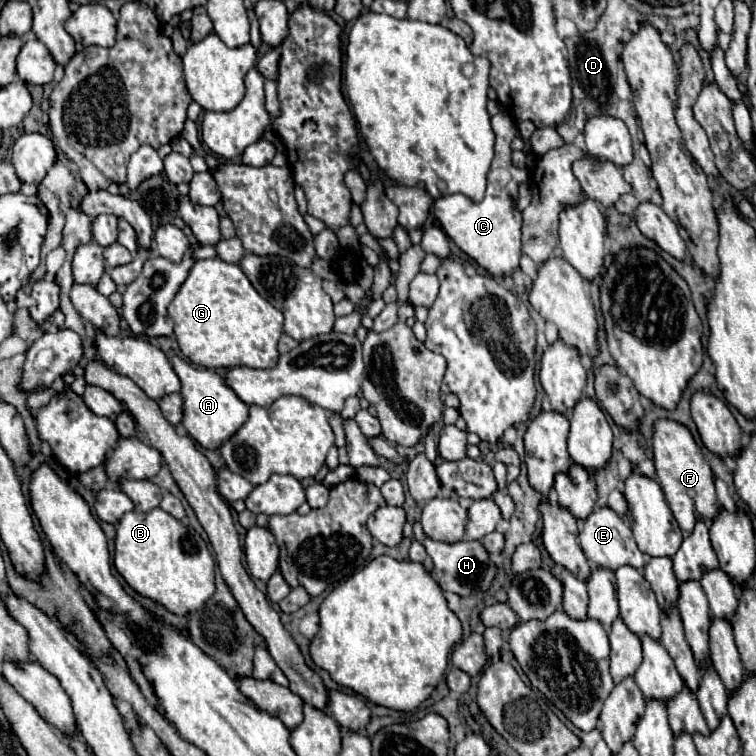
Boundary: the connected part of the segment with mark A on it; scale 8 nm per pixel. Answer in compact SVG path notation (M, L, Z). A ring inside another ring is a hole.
M174 357L172 367L182 381L184 397L184 427L188 435L204 449L216 451L224 441L228 441L248 419L248 405L238 399L238 395L224 383L224 379L212 369L196 369L192 363Z

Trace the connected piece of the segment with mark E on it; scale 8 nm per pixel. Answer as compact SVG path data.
M596 507L584 521L582 521L582 529L578 531L578 543L584 551L584 555L600 567L608 567L608 569L618 569L620 565L632 565L636 569L642 569L648 563L646 553L642 553L632 537L632 529L628 527L628 523L610 507Z

